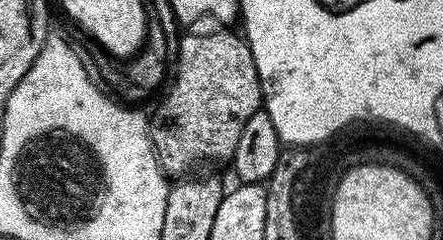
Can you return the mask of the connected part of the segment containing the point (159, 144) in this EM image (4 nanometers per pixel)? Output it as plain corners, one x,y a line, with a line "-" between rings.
234,29
218,30
222,31
198,31
179,41
178,68
173,68
170,92
159,101
154,116
149,116
150,140
167,176
185,176
201,163
233,160
244,124
263,106
249,43
239,32
230,31

